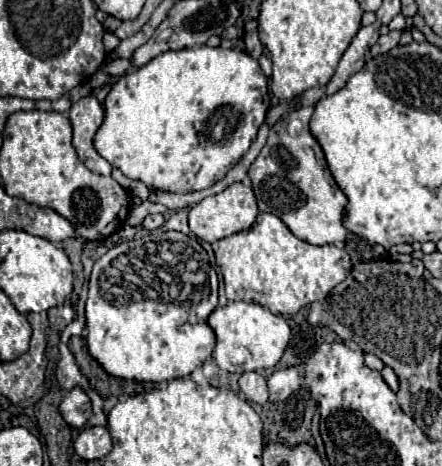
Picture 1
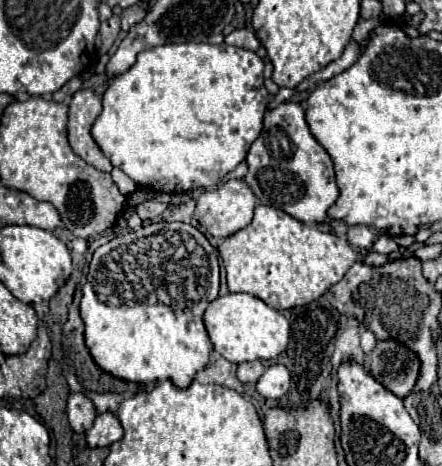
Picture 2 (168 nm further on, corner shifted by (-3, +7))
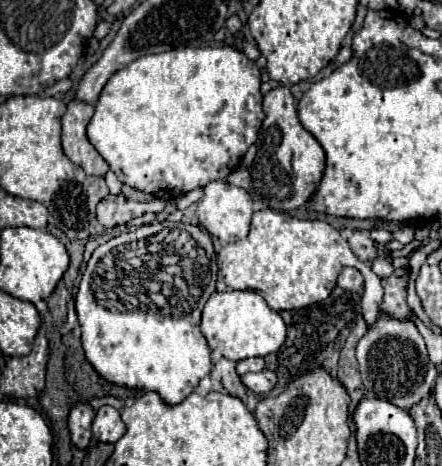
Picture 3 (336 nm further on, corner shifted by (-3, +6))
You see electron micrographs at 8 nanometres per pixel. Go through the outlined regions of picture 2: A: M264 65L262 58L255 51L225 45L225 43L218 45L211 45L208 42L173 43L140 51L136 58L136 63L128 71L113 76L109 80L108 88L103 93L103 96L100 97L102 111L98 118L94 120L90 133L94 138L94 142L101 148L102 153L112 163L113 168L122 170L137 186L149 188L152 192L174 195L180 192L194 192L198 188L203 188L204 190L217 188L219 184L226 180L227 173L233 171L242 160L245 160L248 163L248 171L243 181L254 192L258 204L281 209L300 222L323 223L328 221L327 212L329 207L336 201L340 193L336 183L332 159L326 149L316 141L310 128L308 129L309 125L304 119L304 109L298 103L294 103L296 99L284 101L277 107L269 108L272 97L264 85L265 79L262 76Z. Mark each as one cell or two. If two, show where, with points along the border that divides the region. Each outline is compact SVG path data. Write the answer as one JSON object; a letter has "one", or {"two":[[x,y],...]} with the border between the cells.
{"A":{"two":[[268,107],[263,114],[261,130],[246,152],[245,159]]}}

